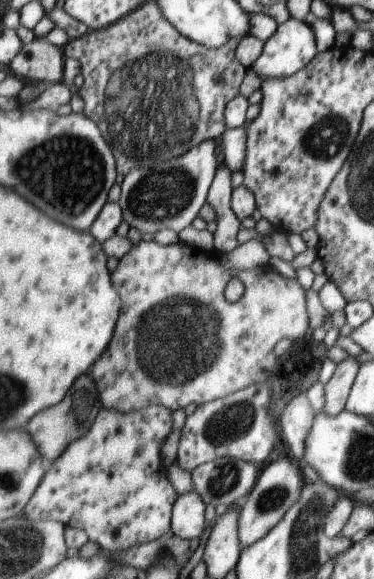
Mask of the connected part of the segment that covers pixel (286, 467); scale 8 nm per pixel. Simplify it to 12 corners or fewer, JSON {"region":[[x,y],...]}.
{"region":[[275,460],[240,502],[241,549],[265,538],[300,495],[293,462]]}

